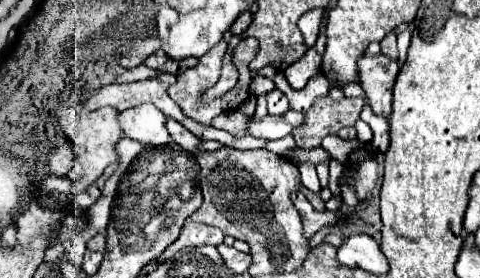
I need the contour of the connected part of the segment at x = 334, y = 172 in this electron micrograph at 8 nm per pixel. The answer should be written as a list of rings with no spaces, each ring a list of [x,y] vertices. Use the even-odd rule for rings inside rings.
[[[332,158],[329,162],[329,185],[328,188],[333,195],[342,197],[340,187],[338,185],[338,180],[344,171],[344,166],[339,163],[335,158]]]

